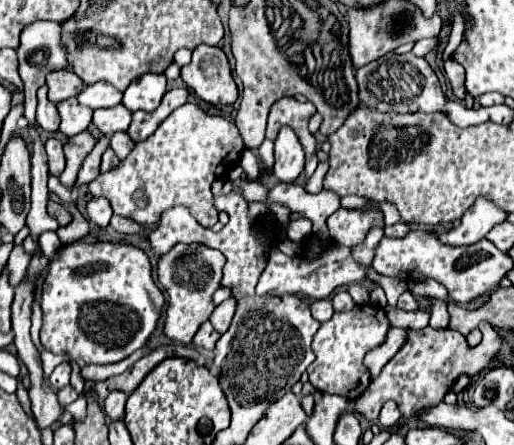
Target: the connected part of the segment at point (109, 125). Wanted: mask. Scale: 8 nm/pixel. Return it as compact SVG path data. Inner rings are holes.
M119 104L115 108L101 108L93 114L93 124L101 130L101 134L115 134L119 130L127 130L131 124L131 112Z

